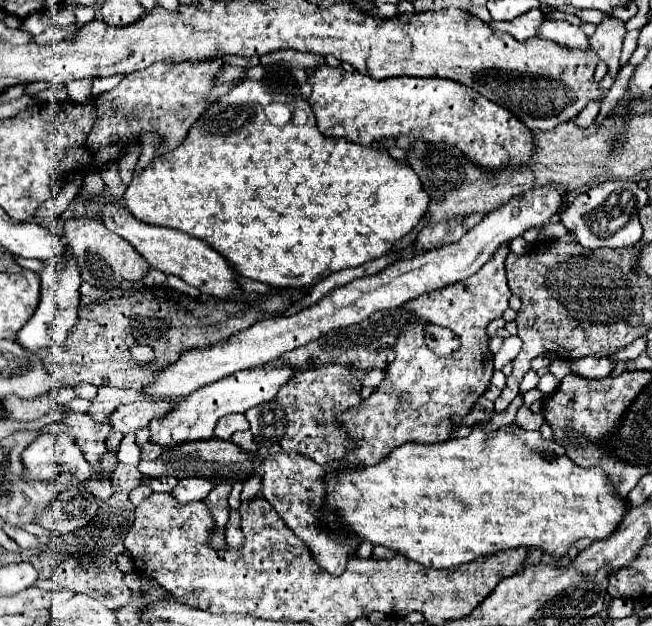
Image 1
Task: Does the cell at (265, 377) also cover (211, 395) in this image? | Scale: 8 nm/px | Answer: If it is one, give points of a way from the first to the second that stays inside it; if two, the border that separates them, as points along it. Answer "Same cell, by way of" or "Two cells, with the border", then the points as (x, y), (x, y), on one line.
Same cell, by way of (225, 389)

